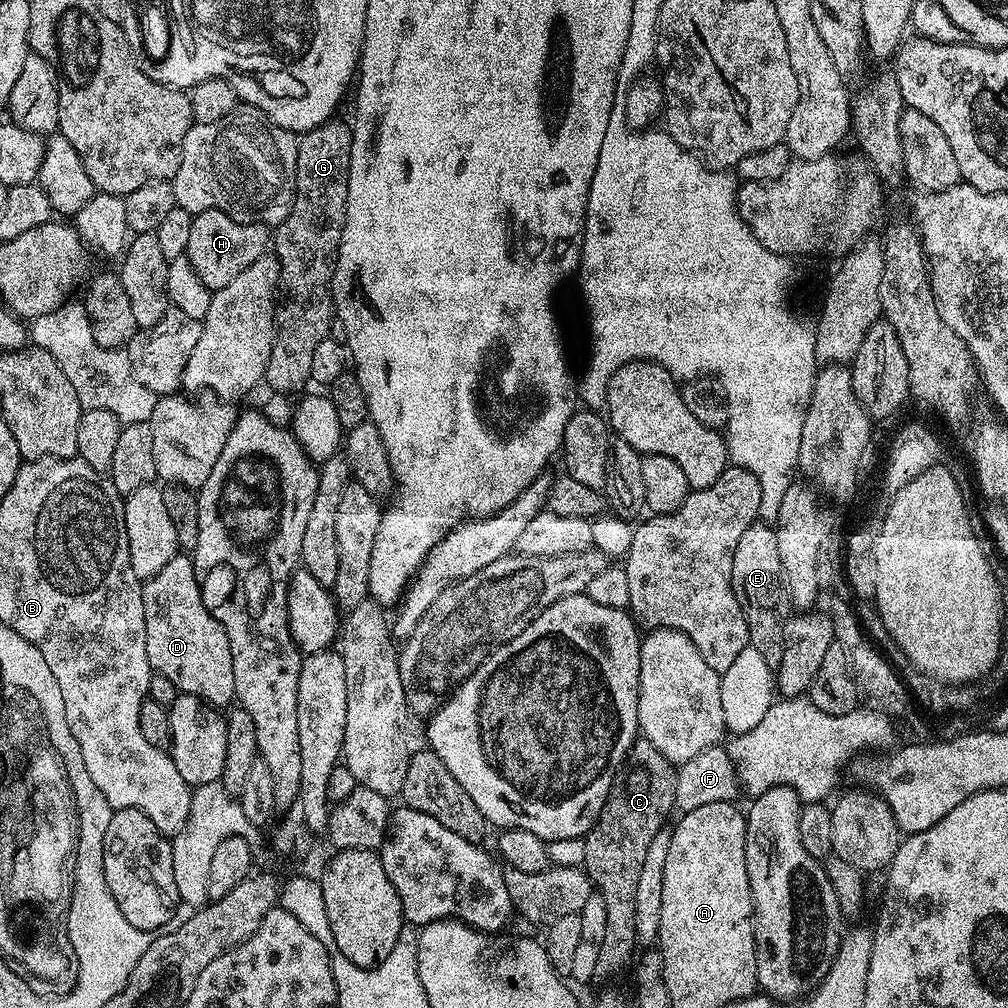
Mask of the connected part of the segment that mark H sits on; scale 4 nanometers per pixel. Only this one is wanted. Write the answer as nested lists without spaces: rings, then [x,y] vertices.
[[[206,210],[193,215],[190,226],[190,240],[186,255],[194,274],[213,290],[225,288],[250,262],[265,255],[270,248],[270,232],[262,224],[243,224],[218,210]]]

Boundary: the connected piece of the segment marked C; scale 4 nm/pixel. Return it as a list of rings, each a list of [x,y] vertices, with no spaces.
[[[637,739],[628,751],[626,767],[613,784],[600,817],[583,837],[586,858],[582,867],[602,902],[606,902],[606,934],[602,938],[602,950],[598,950],[601,973],[622,971],[632,951],[637,951],[634,894],[638,894],[638,878],[642,874],[642,862],[646,862],[646,850],[650,850],[650,842],[665,827],[664,819],[676,808],[676,776],[677,769],[658,746]]]

